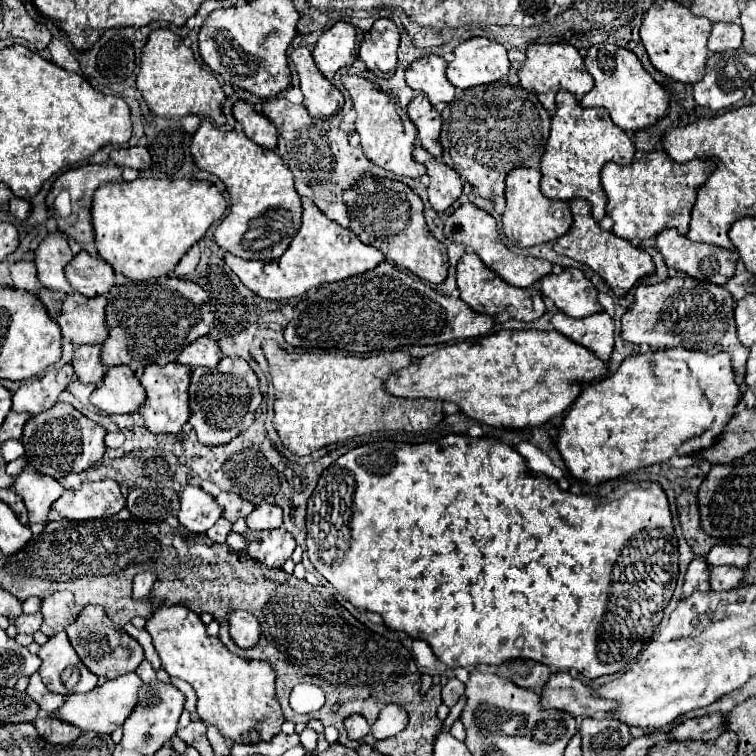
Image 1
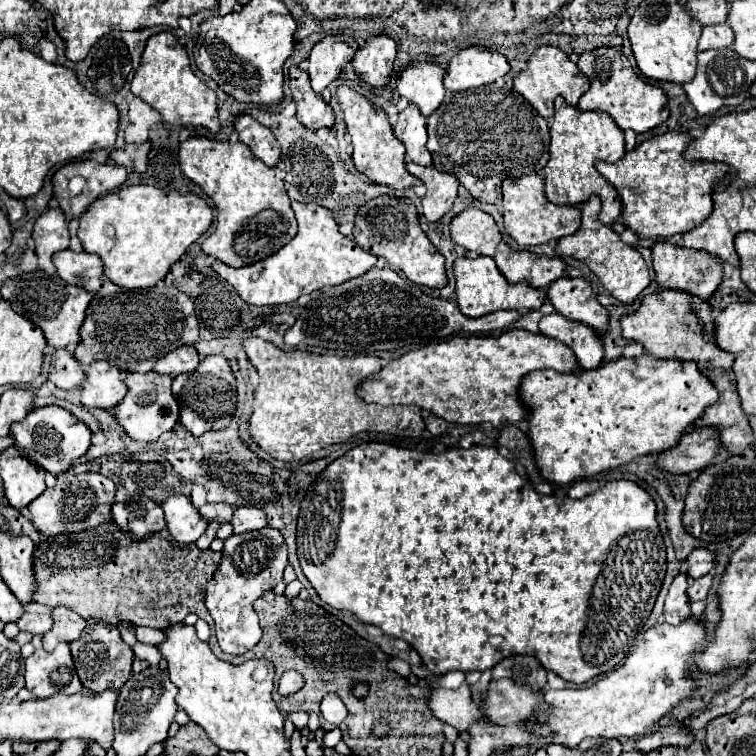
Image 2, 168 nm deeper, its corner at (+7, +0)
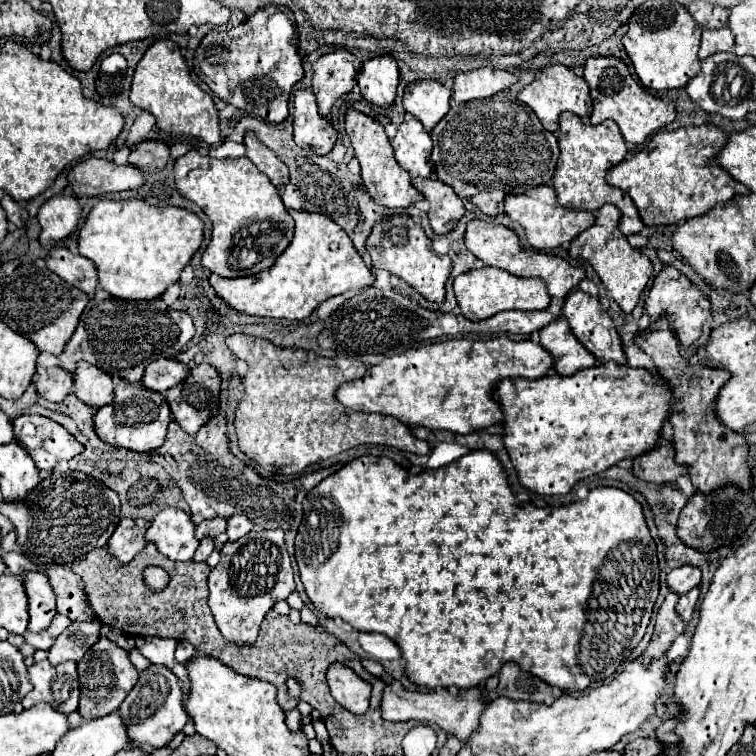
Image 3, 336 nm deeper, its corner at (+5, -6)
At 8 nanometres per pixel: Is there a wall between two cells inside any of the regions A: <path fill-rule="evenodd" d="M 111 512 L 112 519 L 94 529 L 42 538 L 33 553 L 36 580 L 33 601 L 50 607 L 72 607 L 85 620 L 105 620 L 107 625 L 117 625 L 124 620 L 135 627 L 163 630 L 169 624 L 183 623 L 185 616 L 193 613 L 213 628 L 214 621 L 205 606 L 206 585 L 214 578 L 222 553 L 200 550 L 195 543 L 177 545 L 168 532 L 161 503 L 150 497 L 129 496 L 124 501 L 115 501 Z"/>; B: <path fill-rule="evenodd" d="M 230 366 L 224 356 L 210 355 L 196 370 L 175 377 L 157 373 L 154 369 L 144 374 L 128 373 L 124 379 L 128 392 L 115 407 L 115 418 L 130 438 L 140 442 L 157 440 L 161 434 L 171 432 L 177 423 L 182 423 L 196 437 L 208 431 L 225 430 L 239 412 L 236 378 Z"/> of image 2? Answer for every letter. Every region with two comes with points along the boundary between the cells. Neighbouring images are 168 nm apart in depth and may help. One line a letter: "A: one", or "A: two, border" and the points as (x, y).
A: two, border (112, 518), (125, 532), (131, 533), (136, 538), (140, 538), (147, 533), (166, 529)
B: two, border (173, 377), (170, 388), (177, 401), (179, 422)

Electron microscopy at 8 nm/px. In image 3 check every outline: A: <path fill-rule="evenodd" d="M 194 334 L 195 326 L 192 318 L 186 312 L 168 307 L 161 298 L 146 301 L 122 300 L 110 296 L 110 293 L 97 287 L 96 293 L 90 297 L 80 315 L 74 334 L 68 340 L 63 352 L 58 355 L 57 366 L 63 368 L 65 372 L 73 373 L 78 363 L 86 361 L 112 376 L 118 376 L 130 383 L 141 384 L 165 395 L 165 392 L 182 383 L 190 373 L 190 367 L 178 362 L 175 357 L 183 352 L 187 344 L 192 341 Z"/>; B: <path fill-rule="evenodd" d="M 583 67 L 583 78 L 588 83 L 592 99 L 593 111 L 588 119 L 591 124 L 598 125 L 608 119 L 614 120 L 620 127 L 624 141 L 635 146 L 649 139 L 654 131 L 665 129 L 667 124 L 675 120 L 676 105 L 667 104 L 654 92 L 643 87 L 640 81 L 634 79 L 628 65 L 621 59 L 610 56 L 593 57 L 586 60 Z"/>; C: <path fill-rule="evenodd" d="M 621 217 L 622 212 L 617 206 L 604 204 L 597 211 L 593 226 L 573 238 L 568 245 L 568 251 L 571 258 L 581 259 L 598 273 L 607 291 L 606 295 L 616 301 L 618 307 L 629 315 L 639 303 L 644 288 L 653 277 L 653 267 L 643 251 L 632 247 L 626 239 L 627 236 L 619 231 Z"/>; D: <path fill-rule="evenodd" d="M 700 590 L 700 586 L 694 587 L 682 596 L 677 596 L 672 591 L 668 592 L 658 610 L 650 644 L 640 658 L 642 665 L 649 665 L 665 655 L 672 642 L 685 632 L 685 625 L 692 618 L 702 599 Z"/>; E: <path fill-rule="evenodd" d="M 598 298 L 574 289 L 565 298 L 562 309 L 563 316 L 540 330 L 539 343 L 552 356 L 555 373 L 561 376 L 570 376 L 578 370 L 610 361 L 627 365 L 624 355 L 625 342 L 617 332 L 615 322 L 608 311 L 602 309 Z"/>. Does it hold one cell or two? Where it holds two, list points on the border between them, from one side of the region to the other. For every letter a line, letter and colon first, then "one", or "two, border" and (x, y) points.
A: two, border (174, 359), (162, 357), (151, 361), (144, 369), (141, 383)
B: one
C: one
D: two, border (679, 596), (674, 608), (677, 615), (686, 623)
E: two, border (562, 316), (569, 325), (571, 333), (597, 362)

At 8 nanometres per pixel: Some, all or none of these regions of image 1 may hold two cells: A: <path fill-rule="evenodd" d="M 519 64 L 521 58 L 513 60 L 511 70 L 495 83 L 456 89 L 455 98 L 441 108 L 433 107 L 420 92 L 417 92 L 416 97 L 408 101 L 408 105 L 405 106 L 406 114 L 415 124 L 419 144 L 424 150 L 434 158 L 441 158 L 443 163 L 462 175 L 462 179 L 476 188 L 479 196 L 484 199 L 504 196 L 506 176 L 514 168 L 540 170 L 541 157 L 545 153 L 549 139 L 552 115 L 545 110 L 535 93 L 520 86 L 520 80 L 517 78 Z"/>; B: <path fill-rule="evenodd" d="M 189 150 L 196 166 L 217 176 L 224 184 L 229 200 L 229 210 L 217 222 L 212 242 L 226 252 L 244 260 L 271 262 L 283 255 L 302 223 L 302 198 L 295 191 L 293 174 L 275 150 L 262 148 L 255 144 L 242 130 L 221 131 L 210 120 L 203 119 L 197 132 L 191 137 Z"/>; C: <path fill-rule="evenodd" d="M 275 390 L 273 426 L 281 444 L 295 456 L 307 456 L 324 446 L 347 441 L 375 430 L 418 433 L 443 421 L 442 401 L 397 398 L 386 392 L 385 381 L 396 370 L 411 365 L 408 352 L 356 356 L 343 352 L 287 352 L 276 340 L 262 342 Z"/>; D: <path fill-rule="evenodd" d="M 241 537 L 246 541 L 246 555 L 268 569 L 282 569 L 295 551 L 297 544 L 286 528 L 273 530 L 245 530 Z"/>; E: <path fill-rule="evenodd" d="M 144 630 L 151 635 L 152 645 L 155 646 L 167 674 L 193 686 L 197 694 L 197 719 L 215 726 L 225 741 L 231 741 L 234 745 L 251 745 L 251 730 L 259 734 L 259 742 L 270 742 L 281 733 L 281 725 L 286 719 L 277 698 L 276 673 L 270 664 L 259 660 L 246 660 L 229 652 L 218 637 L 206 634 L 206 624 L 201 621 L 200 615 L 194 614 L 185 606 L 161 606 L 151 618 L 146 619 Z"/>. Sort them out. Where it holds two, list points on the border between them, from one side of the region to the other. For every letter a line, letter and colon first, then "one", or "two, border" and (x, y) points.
A: two, border (439, 108), (441, 129), (438, 140), (442, 148), (441, 157)
B: one
C: one
D: one
E: one

